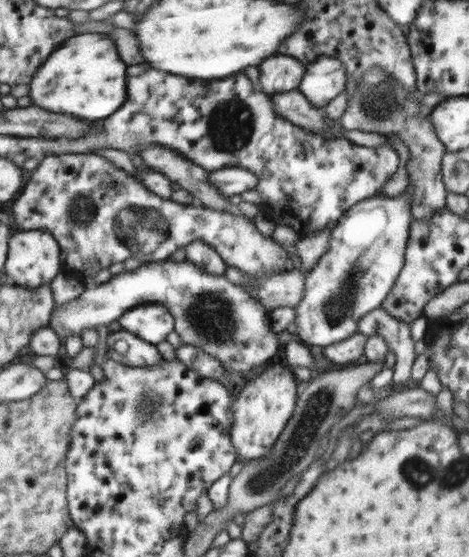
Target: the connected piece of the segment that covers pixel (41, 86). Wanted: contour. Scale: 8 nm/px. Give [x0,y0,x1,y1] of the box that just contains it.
[29,33,128,121]

